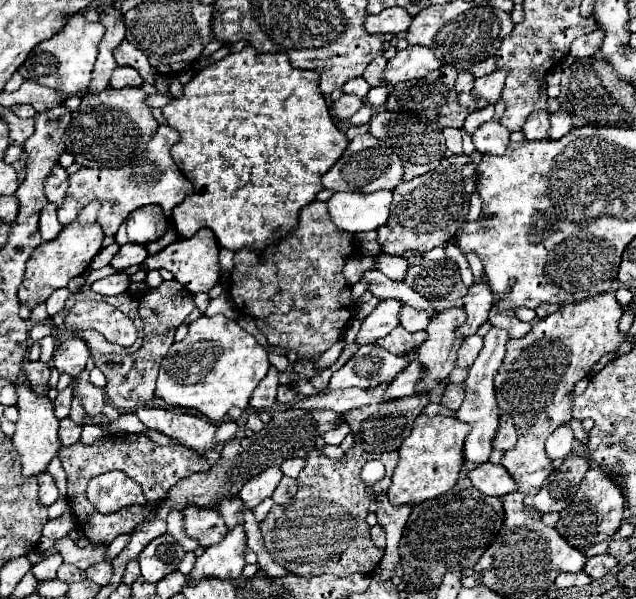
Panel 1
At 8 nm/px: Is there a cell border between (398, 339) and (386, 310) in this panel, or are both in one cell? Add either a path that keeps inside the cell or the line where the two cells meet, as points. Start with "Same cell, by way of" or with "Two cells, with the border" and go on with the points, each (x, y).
Two cells, with the border (375, 343), (400, 325)

